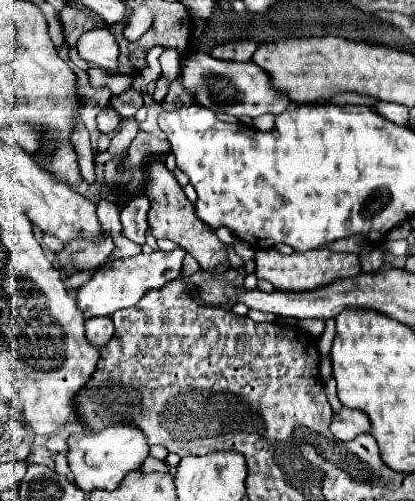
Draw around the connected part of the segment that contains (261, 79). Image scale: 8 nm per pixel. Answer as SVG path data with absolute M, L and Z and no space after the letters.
M188 53L180 61L180 77L182 85L188 93L194 95L196 103L212 109L222 111L234 117L258 117L262 113L282 113L290 101L286 95L274 91L270 87L270 79L266 71L262 71L252 61L222 61L212 57L210 53Z

